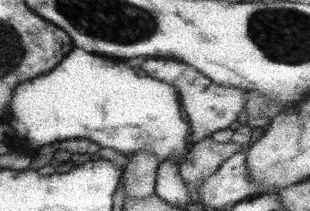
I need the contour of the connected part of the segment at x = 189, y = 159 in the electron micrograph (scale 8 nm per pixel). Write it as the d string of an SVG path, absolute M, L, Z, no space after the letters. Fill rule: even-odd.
M209 137L193 143L190 148L190 154L186 157L186 162L178 166L179 174L185 182L188 190L195 189L207 176L219 169L223 162L227 161L233 154L239 151L245 151L246 147L241 144L227 142L219 144Z

